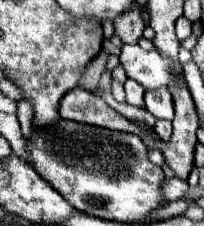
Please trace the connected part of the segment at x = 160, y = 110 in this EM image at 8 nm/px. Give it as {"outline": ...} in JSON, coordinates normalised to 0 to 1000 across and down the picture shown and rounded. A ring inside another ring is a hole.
{"outline":[[[711,403],[711,473],[770,527],[848,535],[848,518],[858,518],[848,429],[828,403]]]}

